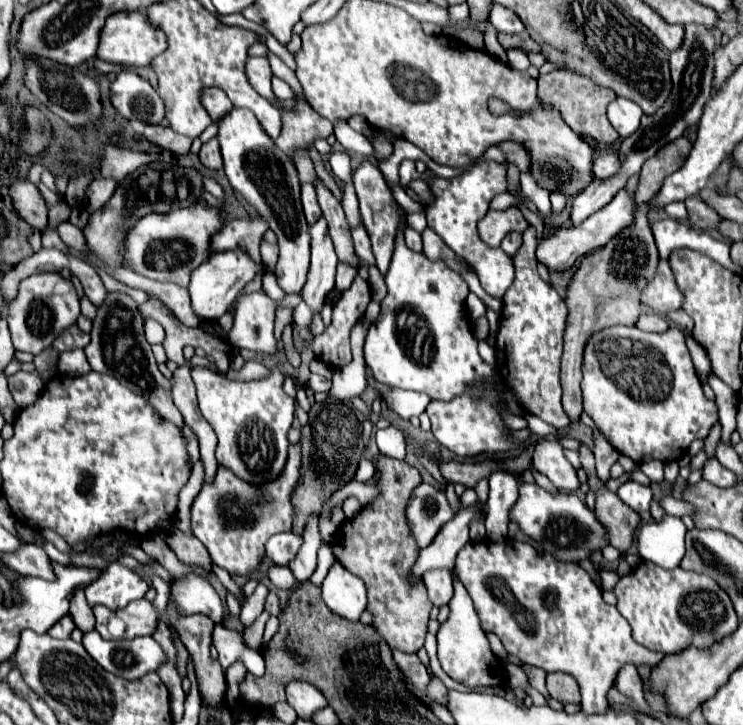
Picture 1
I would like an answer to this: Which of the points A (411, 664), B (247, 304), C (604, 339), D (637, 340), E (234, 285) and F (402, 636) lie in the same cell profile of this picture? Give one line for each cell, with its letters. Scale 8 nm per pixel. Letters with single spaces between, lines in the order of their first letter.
A
B
C D
E
F

